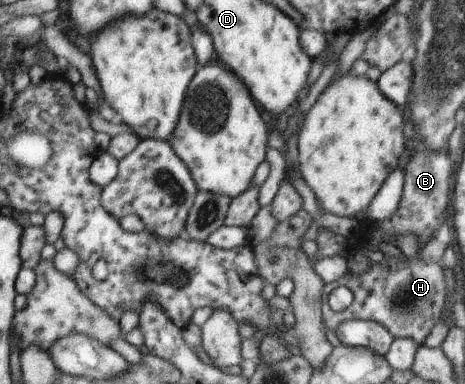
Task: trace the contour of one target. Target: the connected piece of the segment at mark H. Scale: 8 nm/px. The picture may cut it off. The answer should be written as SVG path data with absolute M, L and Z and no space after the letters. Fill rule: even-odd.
M387 257L381 264L370 262L368 272L352 277L344 275L336 282L324 286L322 294L324 326L336 332L342 322L350 320L372 320L387 326L396 338L412 338L418 346L424 345L434 324L441 318L448 290L446 280L436 262L426 263L415 257L405 260ZM340 286L352 287L354 301L346 310L334 312L329 306L329 296L332 290Z

